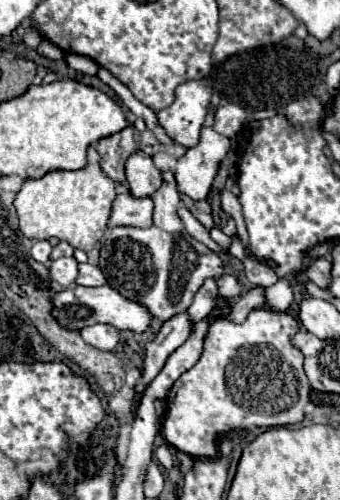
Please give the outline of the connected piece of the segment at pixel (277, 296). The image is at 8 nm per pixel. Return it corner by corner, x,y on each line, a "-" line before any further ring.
292,273
292,275
284,277
284,279
278,279
276,285
272,285
272,287
266,289
266,307
268,307
268,309
280,311
280,313
288,311
292,299
294,299
294,297
292,297
292,289
290,289
290,285
288,285
288,279
296,278
297,276
298,273

